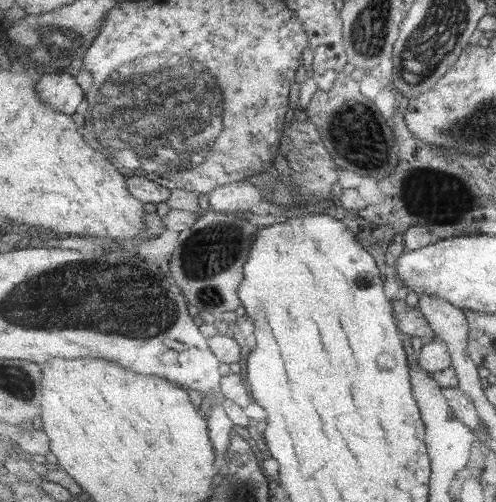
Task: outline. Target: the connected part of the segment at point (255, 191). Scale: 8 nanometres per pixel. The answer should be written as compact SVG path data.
M246 180L233 184L217 187L211 193L211 206L217 211L222 210L251 210L259 206L264 200L263 192Z

